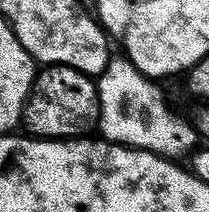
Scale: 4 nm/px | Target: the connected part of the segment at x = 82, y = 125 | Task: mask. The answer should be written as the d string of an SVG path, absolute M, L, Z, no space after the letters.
M48 65L36 72L21 118L22 128L27 128L24 130L30 136L48 141L65 141L88 136L98 123L98 87L88 74L68 65Z

